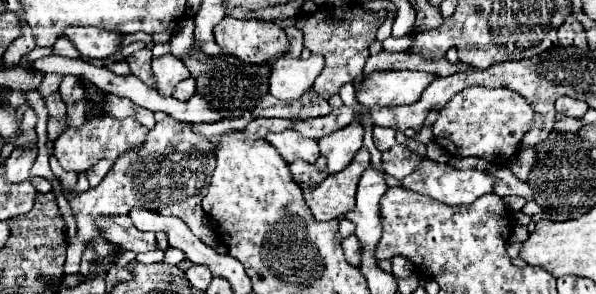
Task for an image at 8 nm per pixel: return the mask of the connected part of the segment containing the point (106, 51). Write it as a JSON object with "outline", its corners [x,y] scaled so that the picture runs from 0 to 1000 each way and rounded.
{"outline":[[[114,88],[107,102],[107,122],[114,122],[124,156],[134,170],[141,197],[185,197],[201,163],[208,116],[191,116],[188,102],[164,102],[164,95],[134,95],[134,88]]]}

